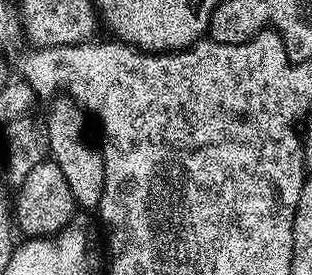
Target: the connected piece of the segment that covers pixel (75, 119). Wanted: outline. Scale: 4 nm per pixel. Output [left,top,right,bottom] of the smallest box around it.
[44,97,104,208]

